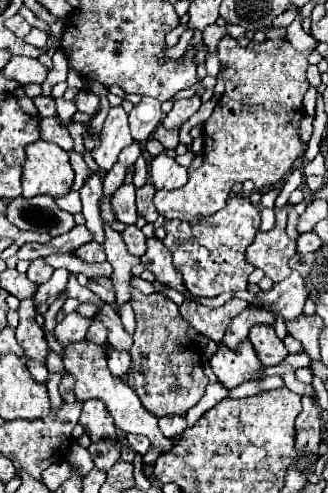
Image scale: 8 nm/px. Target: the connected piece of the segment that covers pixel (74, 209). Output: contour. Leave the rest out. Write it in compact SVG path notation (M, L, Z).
M66 193L66 195L56 199L56 205L62 211L68 211L68 213L76 215L76 213L80 213L80 193Z

